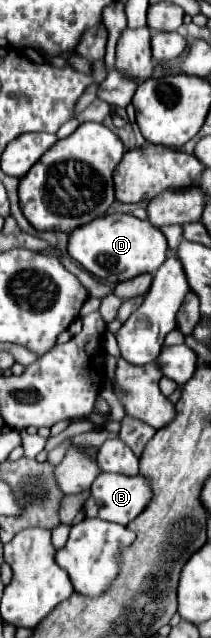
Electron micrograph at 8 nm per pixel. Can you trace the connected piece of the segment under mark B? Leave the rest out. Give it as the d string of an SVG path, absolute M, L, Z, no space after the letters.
M101 472L95 482L91 484L91 496L87 498L87 518L103 518L109 522L119 522L119 524L129 524L135 520L151 502L153 498L153 486L151 478L143 474L135 476L123 476L123 474L113 474L113 472Z

